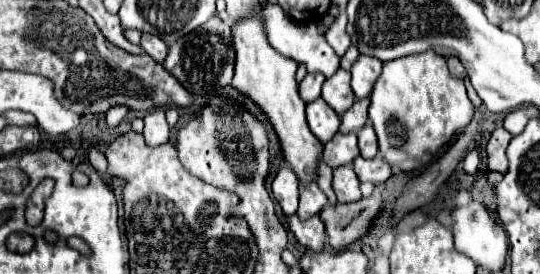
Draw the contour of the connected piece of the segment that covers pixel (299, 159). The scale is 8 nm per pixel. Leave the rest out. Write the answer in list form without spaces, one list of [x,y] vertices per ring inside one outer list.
[[[257,16],[241,20],[233,26],[233,44],[237,48],[237,60],[231,86],[243,96],[251,98],[259,106],[259,110],[269,118],[279,138],[283,158],[289,168],[297,174],[299,182],[313,182],[317,176],[317,164],[323,152],[323,144],[313,136],[305,120],[305,102],[301,100],[295,82],[297,62],[281,56],[267,44],[267,36],[263,36],[263,22]]]

